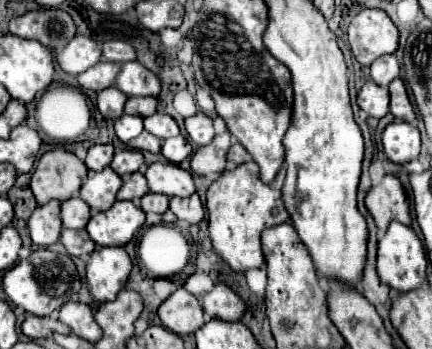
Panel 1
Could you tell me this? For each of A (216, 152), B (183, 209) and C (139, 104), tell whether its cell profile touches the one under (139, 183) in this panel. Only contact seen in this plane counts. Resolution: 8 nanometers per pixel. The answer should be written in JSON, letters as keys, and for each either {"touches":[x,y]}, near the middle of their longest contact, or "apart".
{"A":"apart","B":"apart","C":"apart"}

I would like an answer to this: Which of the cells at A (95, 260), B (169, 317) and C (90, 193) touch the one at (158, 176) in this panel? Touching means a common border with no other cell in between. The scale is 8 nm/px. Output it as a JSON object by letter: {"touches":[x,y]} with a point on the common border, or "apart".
{"A":"apart","B":"apart","C":"apart"}

